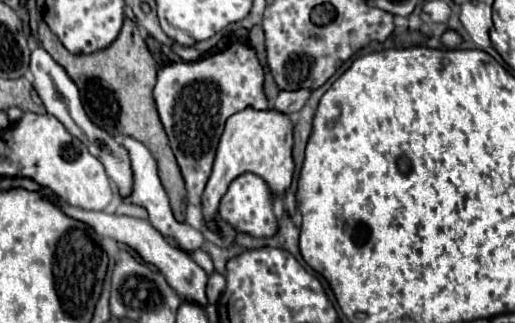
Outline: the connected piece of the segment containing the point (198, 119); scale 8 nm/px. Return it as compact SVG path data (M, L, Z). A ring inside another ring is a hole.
M233 41L223 51L203 55L197 61L163 65L157 71L153 97L185 179L187 201L201 205L201 195L213 167L215 147L219 143L227 117L245 107L269 107L263 91L263 67L257 59L257 53L247 41Z

